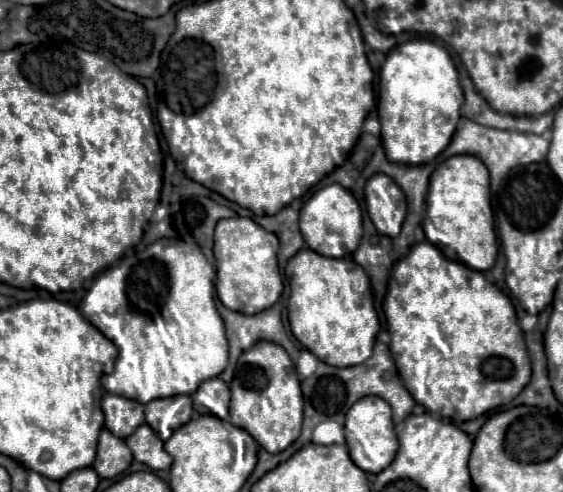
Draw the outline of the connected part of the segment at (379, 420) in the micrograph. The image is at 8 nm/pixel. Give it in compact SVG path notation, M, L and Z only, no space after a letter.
M362 397L360 401L356 401L346 413L344 433L346 433L346 447L350 451L350 457L360 469L368 473L380 473L392 463L398 441L392 423L392 409L382 397Z

